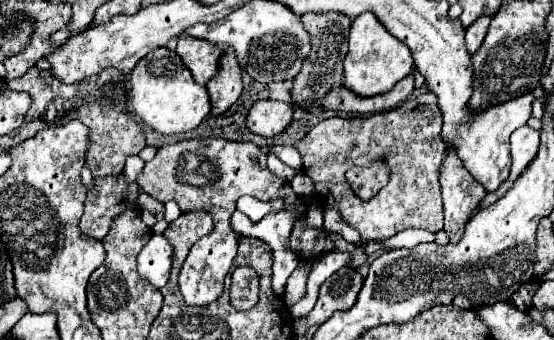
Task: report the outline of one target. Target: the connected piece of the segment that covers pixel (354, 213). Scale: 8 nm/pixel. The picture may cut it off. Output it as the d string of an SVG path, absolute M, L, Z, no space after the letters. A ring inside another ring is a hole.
M436 96L434 98L433 101L431 97L431 103L414 103L414 99L408 99L400 107L368 117L330 117L312 127L308 135L296 143L304 159L304 173L314 183L314 193L324 199L326 207L338 209L342 219L360 231L364 241L388 239L410 227L438 231L444 225L438 169L446 145L440 137L442 117ZM376 157L388 157L390 183L380 189L374 199L364 203L354 197L344 171L354 165L368 165L368 161Z

